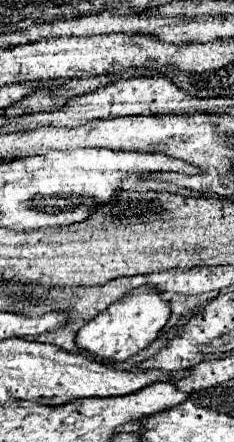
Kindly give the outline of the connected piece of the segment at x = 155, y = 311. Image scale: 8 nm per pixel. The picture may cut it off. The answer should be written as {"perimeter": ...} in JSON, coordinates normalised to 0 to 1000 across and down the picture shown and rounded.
{"perimeter":[[[607,649],[598,658],[564,658],[564,667],[530,667],[479,686],[453,704],[410,713],[333,749],[333,785],[376,794],[385,803],[419,803],[470,817],[538,817],[547,808],[581,803],[615,785],[632,785],[667,762],[675,749],[726,722],[726,681],[692,676],[692,663],[667,649]]]}

